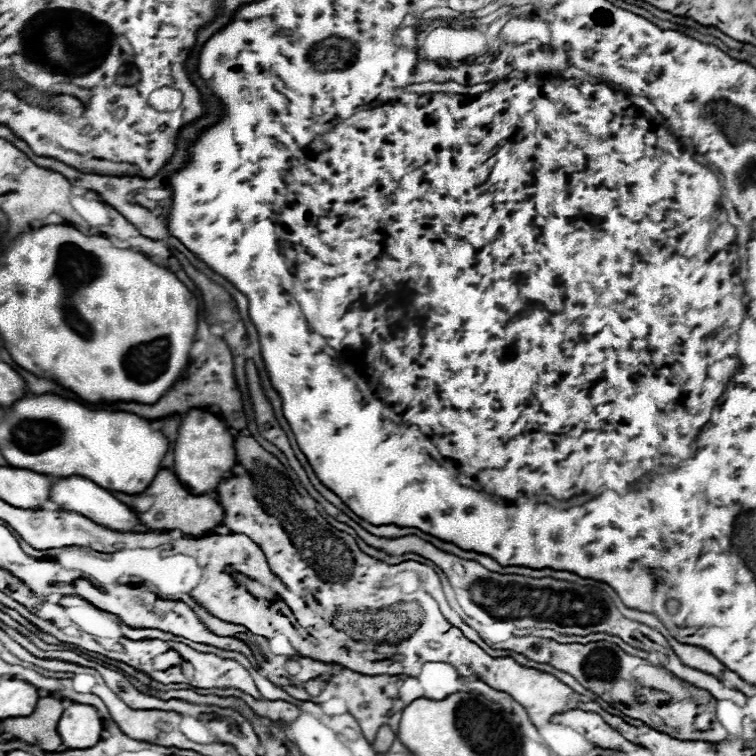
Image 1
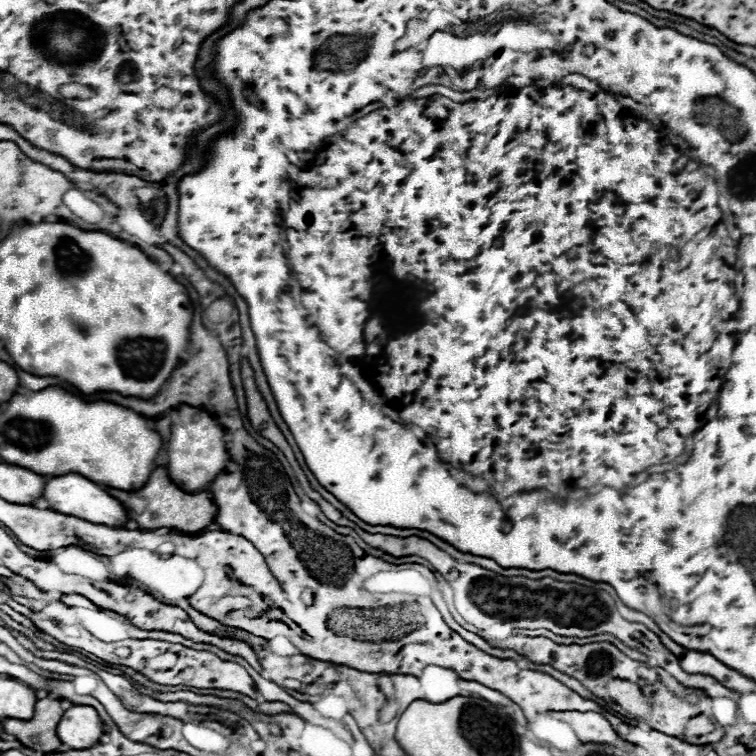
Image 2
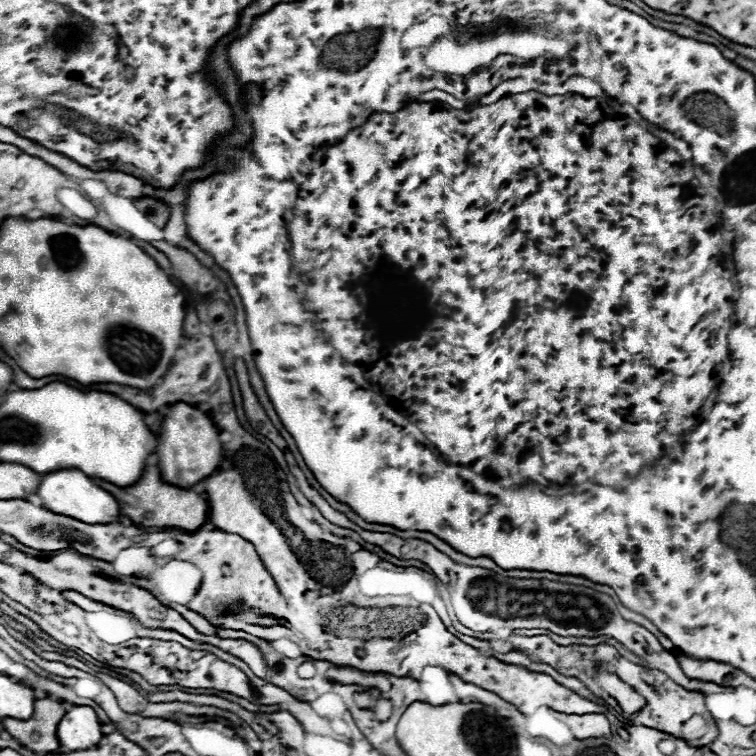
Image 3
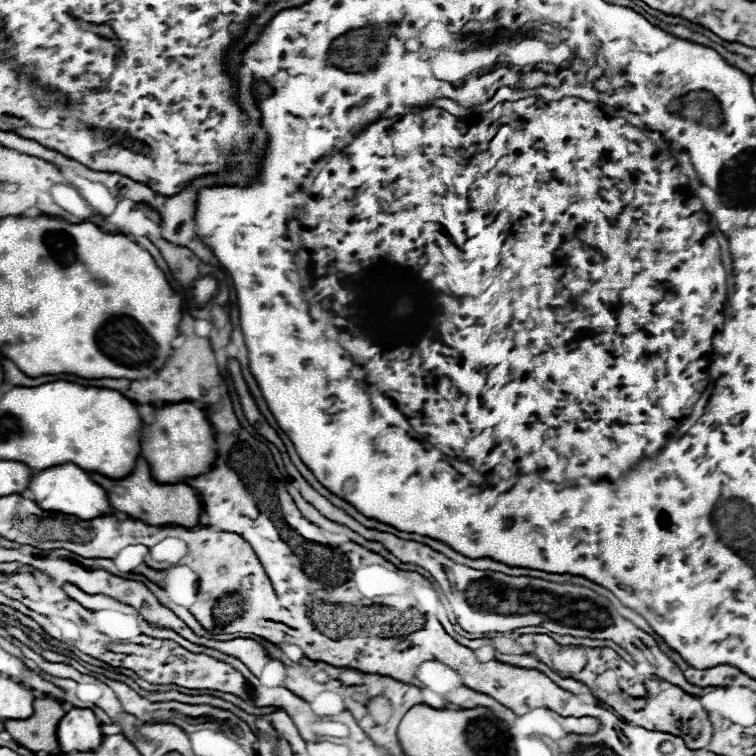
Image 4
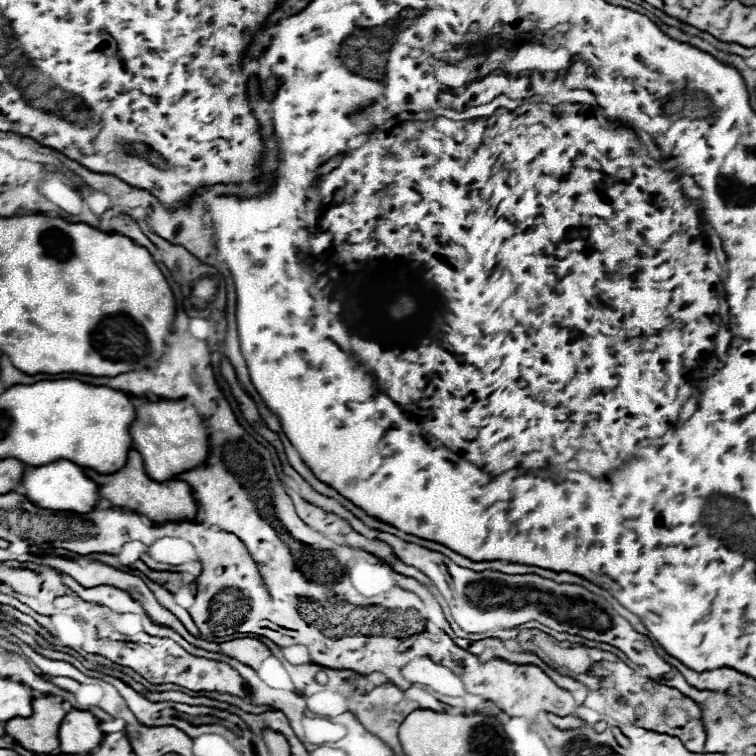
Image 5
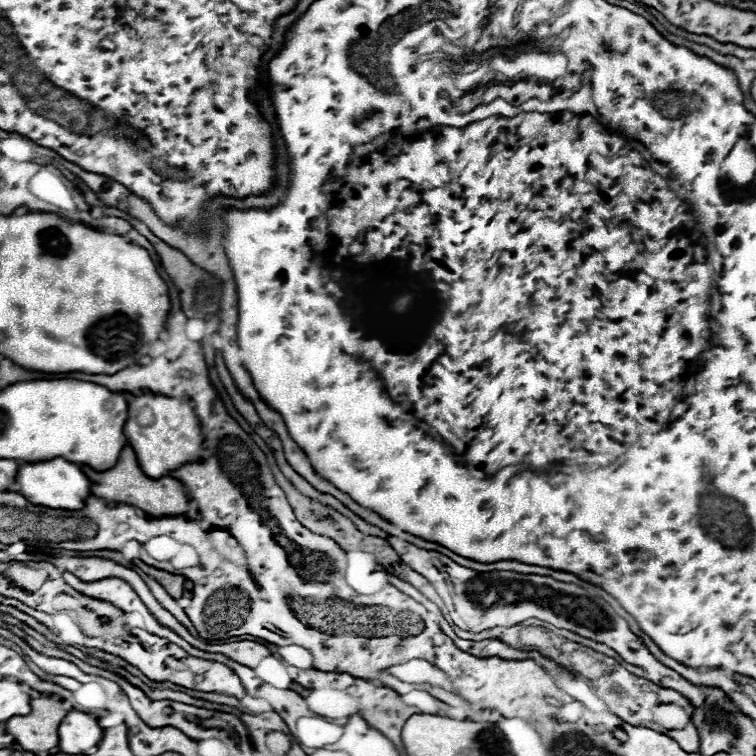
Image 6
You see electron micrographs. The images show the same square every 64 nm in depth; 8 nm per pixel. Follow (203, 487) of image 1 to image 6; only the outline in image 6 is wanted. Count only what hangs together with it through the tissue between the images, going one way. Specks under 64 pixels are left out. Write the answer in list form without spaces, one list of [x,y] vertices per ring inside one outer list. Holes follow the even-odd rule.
[[[140,394],[130,402],[130,416],[124,424],[124,434],[128,438],[128,444],[134,448],[138,456],[138,464],[142,472],[150,478],[162,478],[184,464],[198,462],[200,457],[198,452],[203,443],[200,423],[194,408],[186,404],[182,398],[168,398],[162,394],[154,394],[154,396]],[[144,406],[148,406],[154,414],[154,422],[150,426],[140,426],[136,422],[136,416]]]

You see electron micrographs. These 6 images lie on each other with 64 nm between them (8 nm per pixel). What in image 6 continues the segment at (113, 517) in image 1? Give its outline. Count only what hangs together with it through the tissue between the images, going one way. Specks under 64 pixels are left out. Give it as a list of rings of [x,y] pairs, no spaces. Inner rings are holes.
[[[54,458],[46,462],[36,464],[22,464],[16,476],[16,482],[20,484],[20,494],[38,506],[46,508],[62,508],[62,510],[82,510],[86,500],[90,498],[90,480],[84,476],[84,472],[64,458]]]

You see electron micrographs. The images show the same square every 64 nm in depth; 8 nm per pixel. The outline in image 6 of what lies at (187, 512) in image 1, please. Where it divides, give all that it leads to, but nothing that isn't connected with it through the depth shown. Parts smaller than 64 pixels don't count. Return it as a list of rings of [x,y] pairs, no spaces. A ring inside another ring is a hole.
[[[126,446],[120,454],[120,460],[114,468],[110,470],[104,470],[104,472],[96,472],[94,468],[82,464],[80,470],[88,476],[88,480],[92,480],[92,494],[98,496],[98,498],[104,498],[108,502],[124,502],[128,506],[136,506],[144,512],[148,512],[150,516],[156,516],[156,518],[164,518],[164,516],[184,516],[188,510],[190,510],[190,498],[186,494],[186,488],[184,484],[180,484],[180,480],[176,478],[148,478],[138,460],[136,460],[136,454],[130,446]]]

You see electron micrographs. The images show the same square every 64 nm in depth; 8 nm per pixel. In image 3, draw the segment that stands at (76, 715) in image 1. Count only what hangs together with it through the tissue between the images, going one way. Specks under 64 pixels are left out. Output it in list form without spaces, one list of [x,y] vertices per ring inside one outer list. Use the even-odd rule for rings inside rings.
[[[74,706],[58,724],[58,740],[68,750],[86,750],[100,742],[100,720],[90,706]]]

